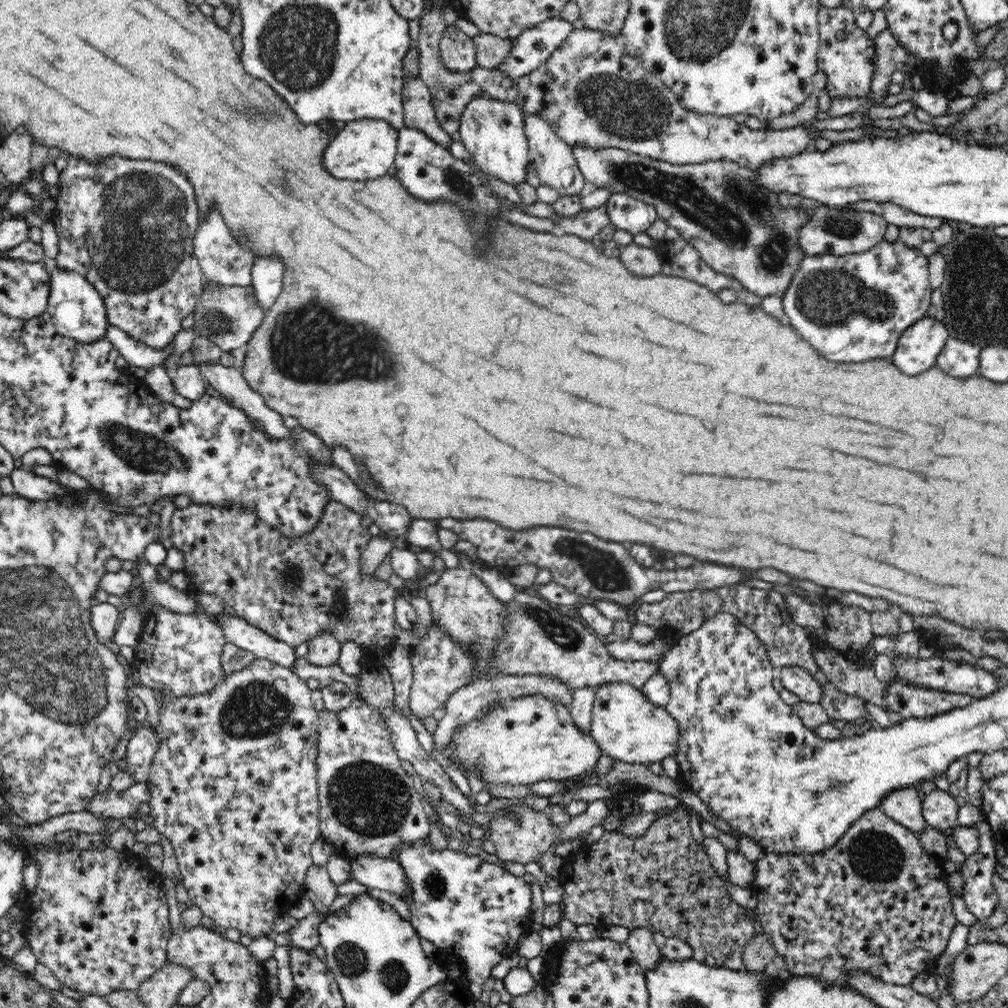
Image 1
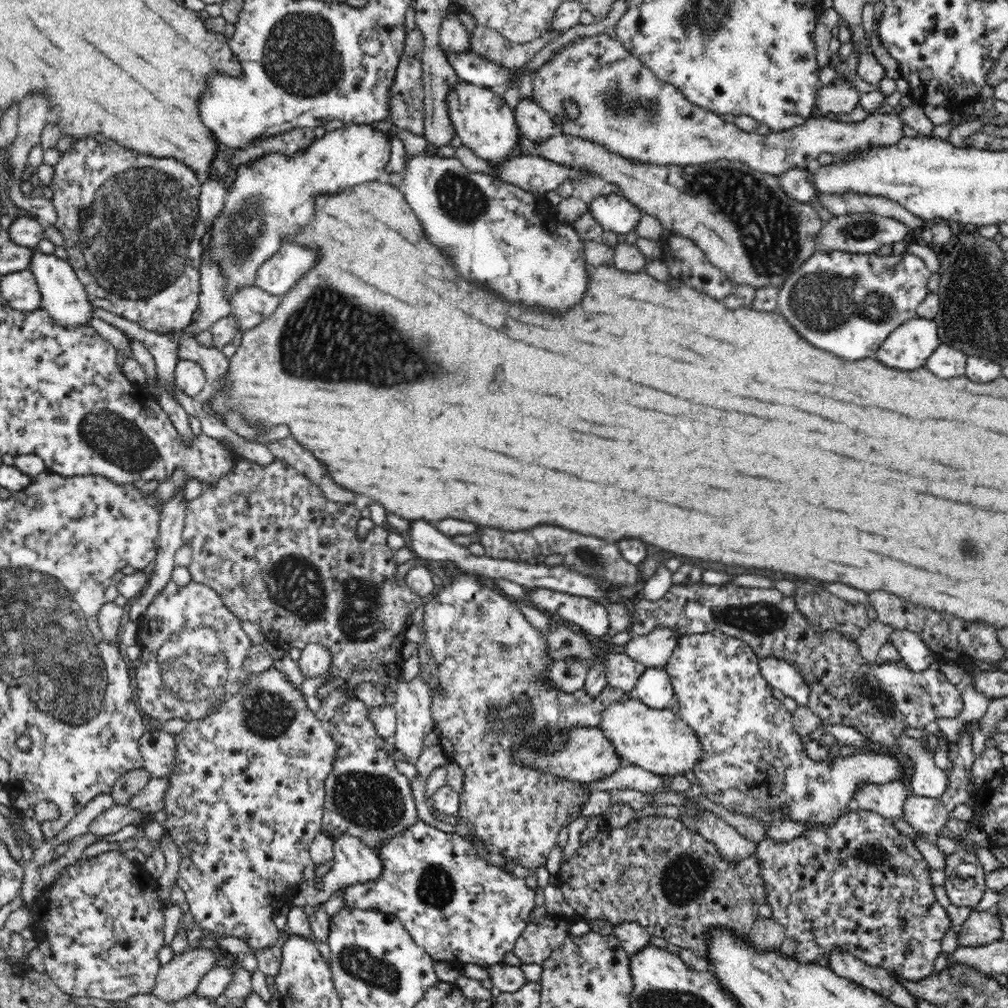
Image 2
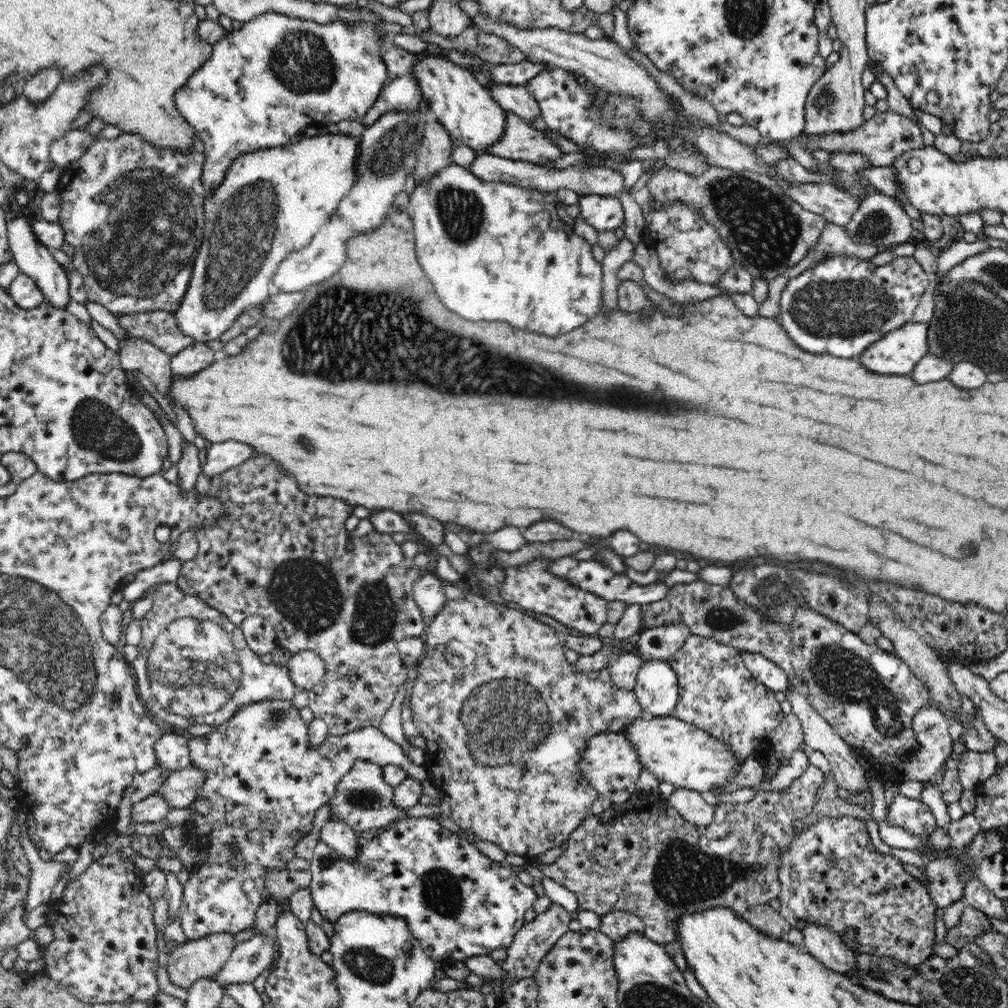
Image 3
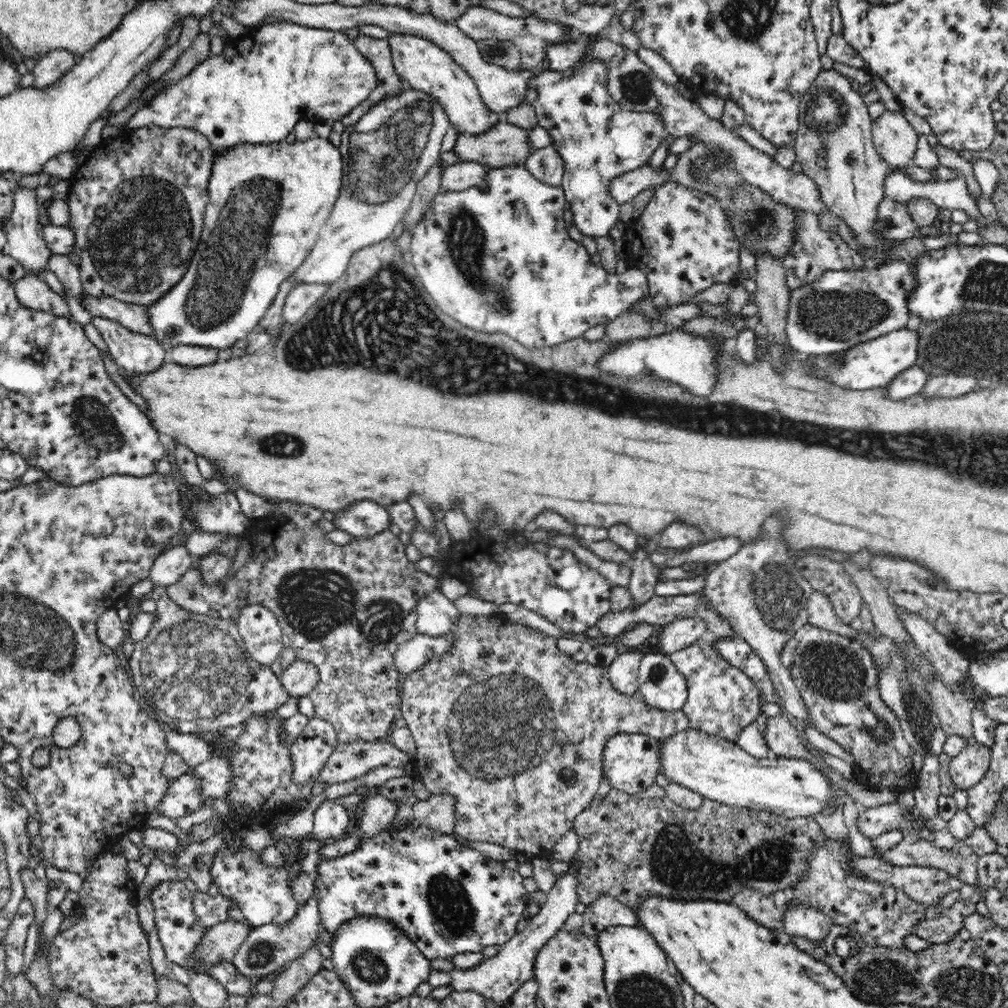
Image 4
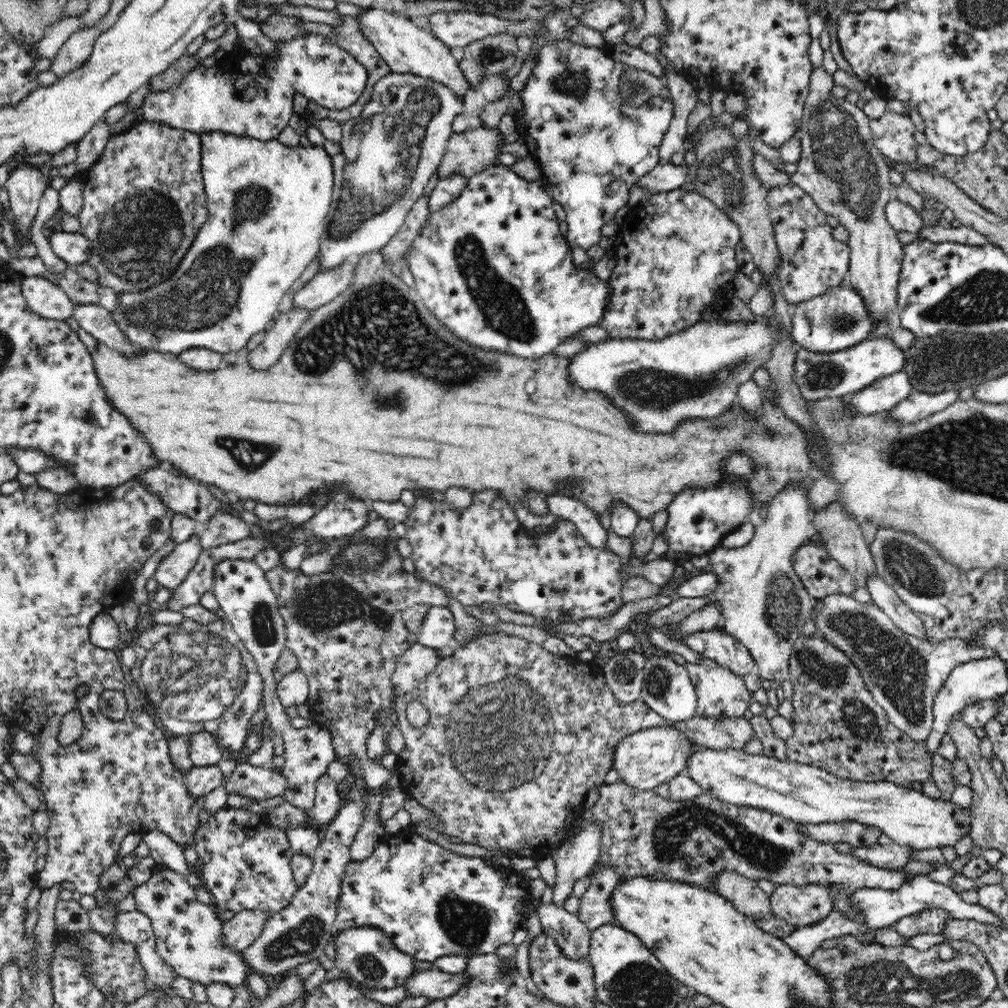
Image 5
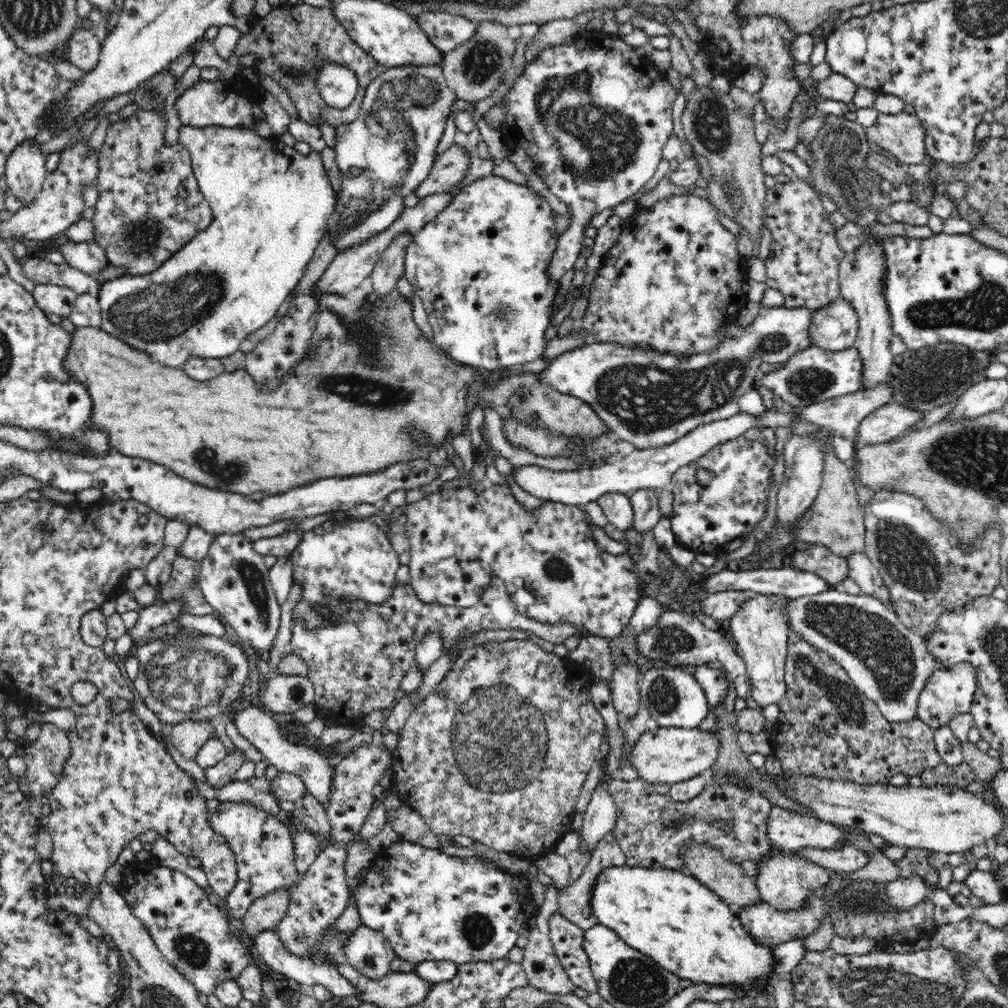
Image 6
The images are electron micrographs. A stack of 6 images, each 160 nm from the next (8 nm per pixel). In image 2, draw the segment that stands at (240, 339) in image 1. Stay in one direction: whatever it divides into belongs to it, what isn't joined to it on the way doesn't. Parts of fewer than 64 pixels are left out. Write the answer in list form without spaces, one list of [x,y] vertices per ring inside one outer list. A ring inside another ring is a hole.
[[[256,285],[235,292],[229,300],[231,313],[237,318],[238,329],[248,331],[259,326],[280,304],[281,297]]]

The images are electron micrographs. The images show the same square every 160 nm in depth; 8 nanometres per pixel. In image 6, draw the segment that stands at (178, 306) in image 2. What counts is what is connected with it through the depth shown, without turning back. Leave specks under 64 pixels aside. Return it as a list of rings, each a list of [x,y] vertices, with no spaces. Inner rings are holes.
[[[138,109],[130,117],[110,123],[105,141],[99,148],[97,189],[100,199],[91,219],[95,242],[105,250],[110,265],[126,266],[130,276],[156,270],[164,260],[172,258],[184,244],[212,224],[213,212],[194,178],[188,151],[164,145],[166,126],[167,121],[160,113]]]

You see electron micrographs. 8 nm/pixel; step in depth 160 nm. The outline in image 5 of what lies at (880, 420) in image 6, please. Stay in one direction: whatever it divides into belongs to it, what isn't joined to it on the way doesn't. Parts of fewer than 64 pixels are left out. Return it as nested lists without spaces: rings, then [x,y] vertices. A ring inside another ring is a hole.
[[[954,389],[933,395],[913,390],[904,400],[900,400],[896,406],[886,411],[886,418],[894,418],[902,424],[918,422],[950,406],[956,398],[958,398],[958,391]]]

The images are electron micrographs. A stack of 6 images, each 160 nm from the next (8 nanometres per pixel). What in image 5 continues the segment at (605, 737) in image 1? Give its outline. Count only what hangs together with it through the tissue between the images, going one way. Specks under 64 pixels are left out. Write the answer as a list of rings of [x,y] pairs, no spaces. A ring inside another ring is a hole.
[[[700,747],[690,758],[685,773],[690,775],[704,792],[729,802],[731,806],[752,806],[752,809],[768,810],[788,820],[822,824],[827,822],[854,821],[862,825],[876,827],[880,834],[890,837],[898,845],[912,850],[955,847],[960,839],[970,837],[972,812],[951,800],[932,798],[921,790],[900,786],[886,781],[864,782],[850,778],[840,778],[817,766],[780,760],[774,757],[748,754],[744,750],[712,750]]]

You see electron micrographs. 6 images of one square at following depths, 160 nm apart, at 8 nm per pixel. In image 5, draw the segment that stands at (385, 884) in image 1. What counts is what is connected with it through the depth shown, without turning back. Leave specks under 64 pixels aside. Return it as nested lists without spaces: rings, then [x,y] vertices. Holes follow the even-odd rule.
[[[322,774],[316,780],[314,810],[310,818],[311,824],[319,830],[338,815],[343,806],[336,784],[328,774]]]

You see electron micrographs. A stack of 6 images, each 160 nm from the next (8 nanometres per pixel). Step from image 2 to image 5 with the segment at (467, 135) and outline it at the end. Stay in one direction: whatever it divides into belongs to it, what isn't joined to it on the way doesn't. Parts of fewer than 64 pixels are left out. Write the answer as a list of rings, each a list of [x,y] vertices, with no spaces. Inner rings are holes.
[[[362,7],[362,12],[356,16],[356,20],[360,25],[360,32],[364,33],[368,43],[379,52],[379,56],[387,63],[391,72],[409,73],[440,82],[460,97],[471,90],[459,68],[458,52],[445,46],[436,35],[414,23],[412,18],[381,8]]]

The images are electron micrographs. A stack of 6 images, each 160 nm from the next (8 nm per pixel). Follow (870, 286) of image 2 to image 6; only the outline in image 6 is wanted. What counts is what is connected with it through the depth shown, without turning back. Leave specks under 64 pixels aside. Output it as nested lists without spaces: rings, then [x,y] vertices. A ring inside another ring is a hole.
[[[843,299],[815,312],[810,335],[814,346],[838,352],[853,347],[858,330],[856,311]]]

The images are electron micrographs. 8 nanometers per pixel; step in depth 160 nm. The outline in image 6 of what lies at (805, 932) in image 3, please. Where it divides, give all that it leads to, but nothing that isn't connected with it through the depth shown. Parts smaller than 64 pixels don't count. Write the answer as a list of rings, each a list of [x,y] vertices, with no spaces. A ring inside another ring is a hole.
[[[773,849],[770,854],[762,856],[762,860],[756,860],[755,865],[756,874],[752,878],[759,890],[761,900],[780,910],[792,910],[792,908],[796,910],[800,906],[806,906],[810,890],[828,884],[830,870],[799,857],[795,851]]]

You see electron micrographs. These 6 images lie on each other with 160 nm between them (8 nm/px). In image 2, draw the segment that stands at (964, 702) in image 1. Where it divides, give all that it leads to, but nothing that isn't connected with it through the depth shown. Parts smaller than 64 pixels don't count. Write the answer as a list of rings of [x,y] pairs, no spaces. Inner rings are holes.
[[[702,581],[672,584],[660,600],[650,601],[639,597],[634,603],[631,627],[628,631],[632,636],[642,636],[658,627],[671,628],[680,636],[720,631],[744,641],[759,658],[777,658],[796,666],[810,689],[806,705],[820,717],[821,724],[856,728],[874,747],[885,752],[890,752],[894,748],[898,750],[899,738],[906,735],[908,729],[924,729],[938,718],[957,718],[962,712],[960,688],[952,685],[938,668],[915,672],[902,661],[868,663],[861,657],[855,639],[842,634],[839,630],[822,629],[811,624],[811,620],[798,610],[795,600],[787,598],[774,587],[756,589],[735,586],[730,582],[710,585]]]

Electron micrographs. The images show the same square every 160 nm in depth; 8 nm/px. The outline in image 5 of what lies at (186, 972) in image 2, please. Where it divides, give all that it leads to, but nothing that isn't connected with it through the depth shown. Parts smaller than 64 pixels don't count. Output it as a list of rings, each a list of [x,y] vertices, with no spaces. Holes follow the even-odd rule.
[[[242,910],[237,912],[230,920],[223,921],[223,942],[227,946],[233,946],[238,951],[252,946],[252,943],[260,936],[270,914],[263,910]]]

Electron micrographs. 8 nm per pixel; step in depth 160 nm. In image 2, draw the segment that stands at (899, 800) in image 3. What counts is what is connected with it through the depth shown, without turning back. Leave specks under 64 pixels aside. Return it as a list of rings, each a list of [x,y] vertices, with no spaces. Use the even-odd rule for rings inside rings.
[[[910,794],[904,803],[900,818],[922,835],[936,836],[951,817],[939,797],[928,798]]]

